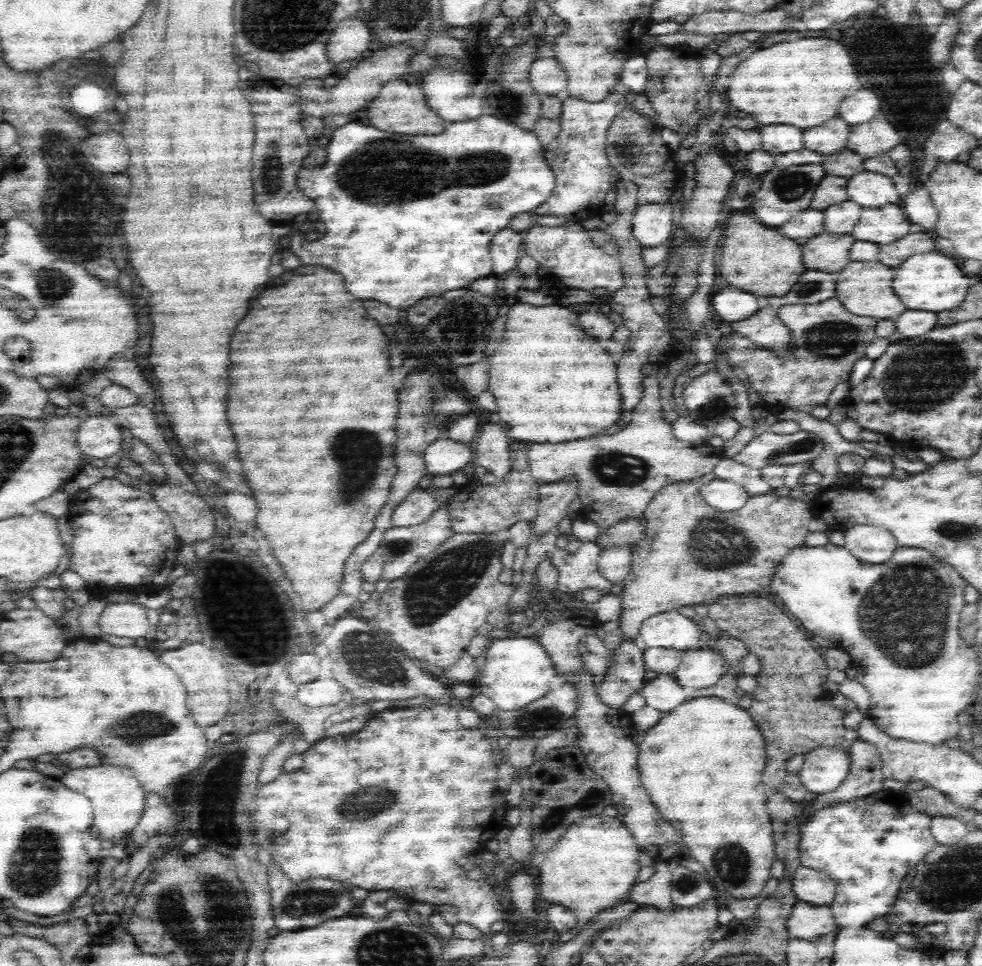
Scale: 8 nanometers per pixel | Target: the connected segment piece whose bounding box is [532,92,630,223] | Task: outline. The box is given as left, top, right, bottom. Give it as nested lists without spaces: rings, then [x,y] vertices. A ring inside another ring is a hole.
[[[617,92],[607,94],[602,101],[591,103],[569,96],[562,106],[560,134],[555,141],[556,159],[552,164],[555,185],[552,194],[538,208],[532,210],[538,216],[556,216],[566,223],[580,223],[582,220],[599,216],[606,194],[619,181],[605,151],[607,132],[612,120],[629,103]]]

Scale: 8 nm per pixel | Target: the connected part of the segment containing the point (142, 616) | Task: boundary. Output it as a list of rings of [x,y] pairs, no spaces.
[[[108,603],[99,618],[101,634],[116,638],[142,638],[149,629],[147,608],[139,603]]]

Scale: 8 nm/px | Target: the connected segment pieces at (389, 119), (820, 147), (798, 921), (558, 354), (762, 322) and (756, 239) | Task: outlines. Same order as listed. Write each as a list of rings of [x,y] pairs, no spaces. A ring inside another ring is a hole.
[[[405,77],[398,80],[390,80],[382,86],[380,94],[374,99],[374,102],[368,104],[368,120],[372,126],[378,130],[386,132],[396,132],[396,134],[416,134],[432,135],[442,134],[445,128],[445,121],[438,118],[426,104],[424,91],[420,84],[408,84],[410,78]]]
[[[832,118],[822,126],[804,130],[804,148],[819,155],[831,155],[846,148],[850,126],[842,118]]]
[[[796,902],[786,922],[790,939],[816,940],[816,938],[830,934],[837,928],[834,926],[832,916],[832,910],[828,906]]]
[[[517,299],[511,300],[504,340],[490,357],[492,364],[487,390],[496,398],[499,426],[504,426],[509,440],[514,438],[538,444],[562,444],[604,435],[623,414],[620,386],[616,380],[616,357],[612,355],[612,362],[610,354],[598,344],[598,340],[584,334],[578,326],[579,313],[556,302],[546,306],[518,302]]]
[[[764,308],[744,322],[731,323],[733,332],[749,338],[756,346],[776,352],[776,356],[788,356],[792,332],[780,322],[772,308]]]
[[[732,211],[730,220],[727,219],[726,223],[728,226],[720,258],[722,278],[730,282],[730,286],[736,286],[756,296],[778,296],[778,298],[786,296],[806,270],[802,264],[802,245],[780,236],[770,228],[764,228],[742,211]]]

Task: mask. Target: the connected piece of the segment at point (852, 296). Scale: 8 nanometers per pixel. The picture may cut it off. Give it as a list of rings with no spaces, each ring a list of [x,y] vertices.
[[[850,261],[842,272],[838,273],[838,286],[836,286],[836,298],[844,304],[844,308],[856,316],[872,316],[872,318],[888,318],[896,320],[900,314],[906,312],[906,306],[898,300],[898,296],[892,290],[896,270],[888,268],[884,264],[876,262],[852,262]]]

